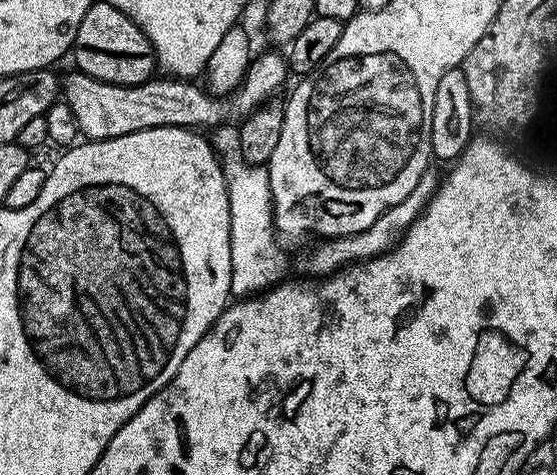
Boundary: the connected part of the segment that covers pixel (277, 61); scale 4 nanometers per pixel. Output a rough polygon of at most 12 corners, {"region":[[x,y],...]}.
{"region":[[258,54],[229,101],[197,81],[139,86],[77,68],[61,97],[99,142],[157,126],[217,128],[285,84],[283,55]]}

